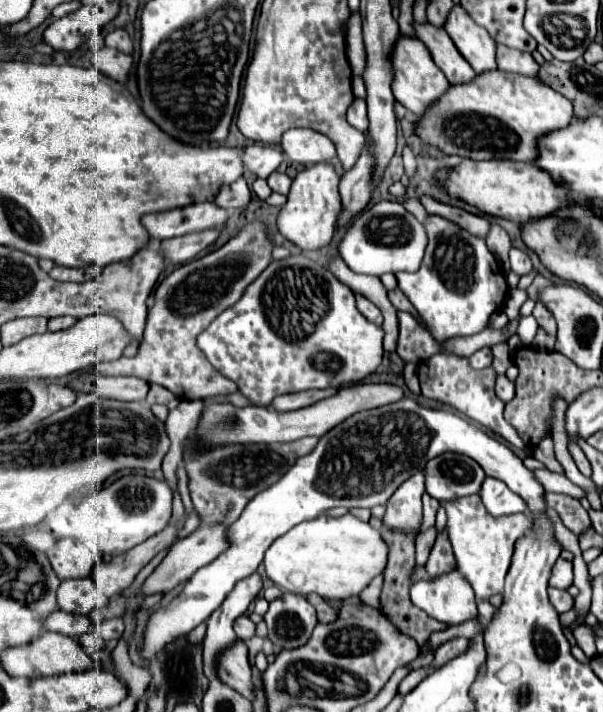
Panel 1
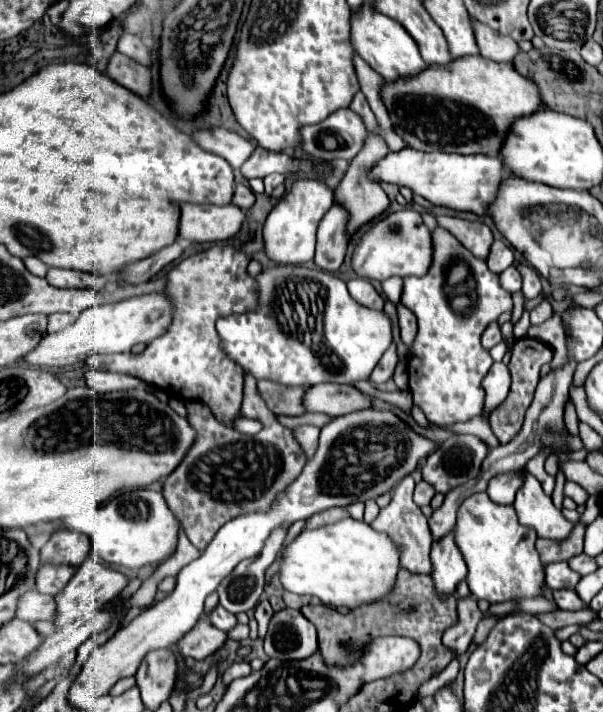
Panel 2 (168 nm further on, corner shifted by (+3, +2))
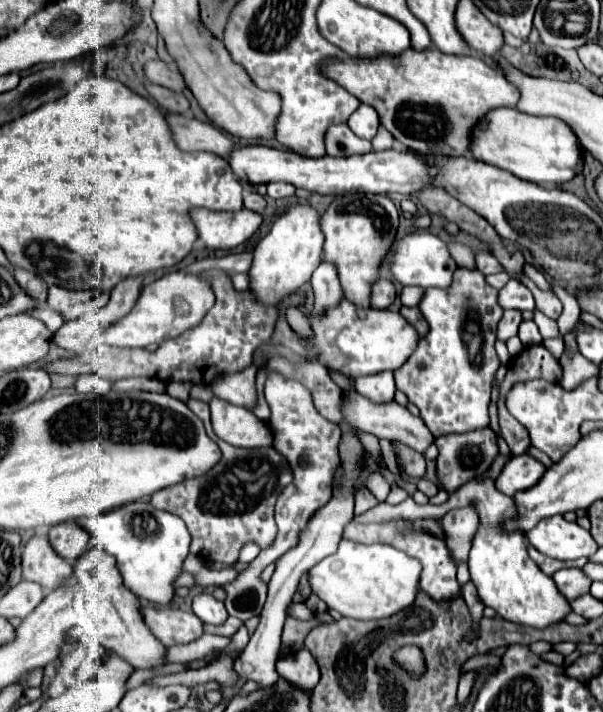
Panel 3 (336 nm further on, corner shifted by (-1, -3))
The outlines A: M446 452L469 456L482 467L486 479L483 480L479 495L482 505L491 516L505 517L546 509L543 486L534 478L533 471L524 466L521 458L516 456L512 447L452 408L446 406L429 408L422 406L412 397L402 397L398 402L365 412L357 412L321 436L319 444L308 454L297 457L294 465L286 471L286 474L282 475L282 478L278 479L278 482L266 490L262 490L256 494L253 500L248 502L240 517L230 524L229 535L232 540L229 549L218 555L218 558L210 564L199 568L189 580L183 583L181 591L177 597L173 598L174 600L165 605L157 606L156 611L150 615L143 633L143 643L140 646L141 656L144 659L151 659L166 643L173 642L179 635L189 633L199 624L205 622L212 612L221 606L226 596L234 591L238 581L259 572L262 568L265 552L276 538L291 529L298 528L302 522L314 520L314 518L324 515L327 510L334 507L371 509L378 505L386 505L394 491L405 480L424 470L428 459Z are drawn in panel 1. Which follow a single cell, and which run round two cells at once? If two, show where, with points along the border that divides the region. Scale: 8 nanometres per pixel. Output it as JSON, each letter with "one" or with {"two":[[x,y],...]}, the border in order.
{"A":{"two":[[486,477],[490,476],[503,481],[523,499],[528,510]]}}

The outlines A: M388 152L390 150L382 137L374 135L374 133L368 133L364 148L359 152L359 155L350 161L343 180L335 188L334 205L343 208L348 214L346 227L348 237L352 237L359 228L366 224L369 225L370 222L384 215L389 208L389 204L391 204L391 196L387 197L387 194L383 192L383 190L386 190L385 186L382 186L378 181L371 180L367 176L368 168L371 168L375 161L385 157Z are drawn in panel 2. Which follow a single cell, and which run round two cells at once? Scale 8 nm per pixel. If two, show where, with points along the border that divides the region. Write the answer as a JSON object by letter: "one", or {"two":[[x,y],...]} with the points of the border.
{"A":"one"}

